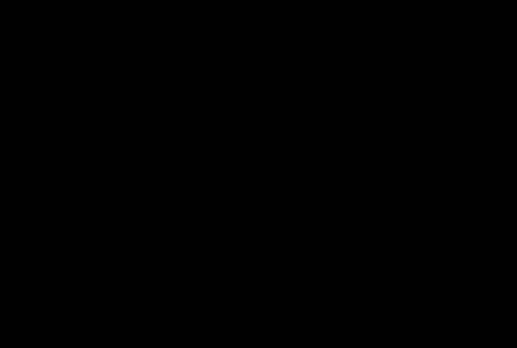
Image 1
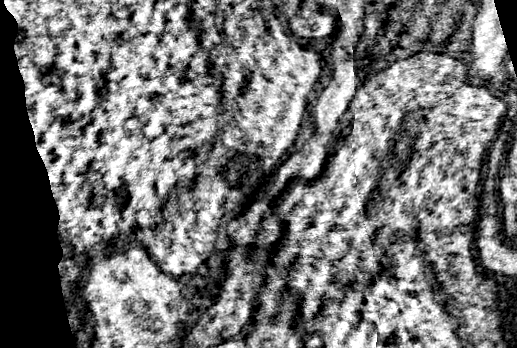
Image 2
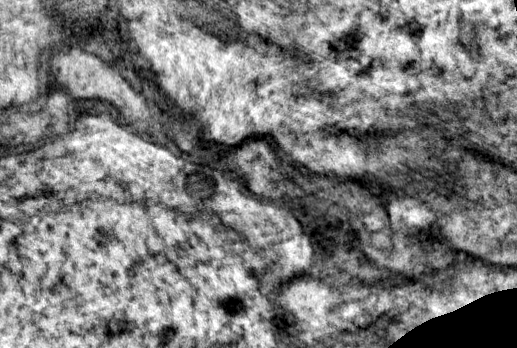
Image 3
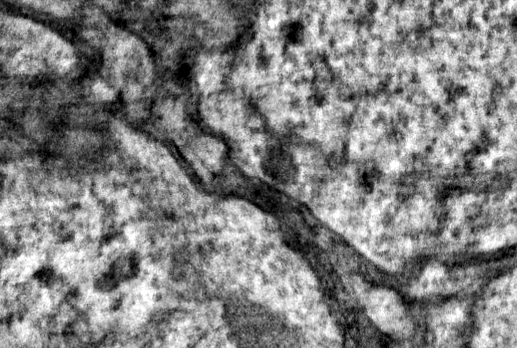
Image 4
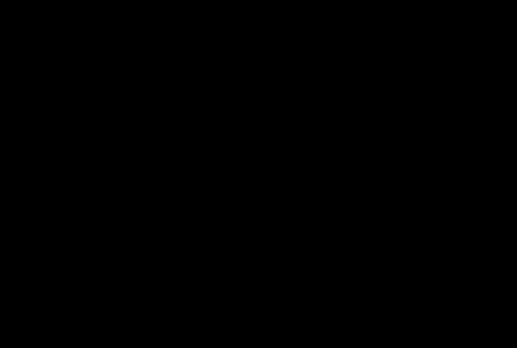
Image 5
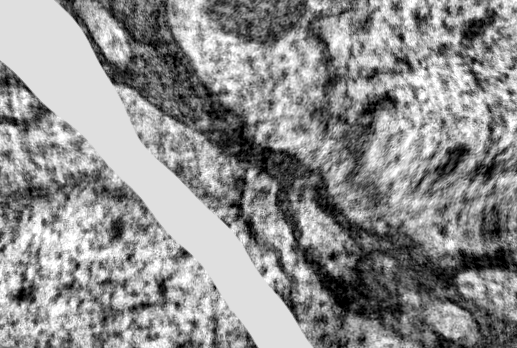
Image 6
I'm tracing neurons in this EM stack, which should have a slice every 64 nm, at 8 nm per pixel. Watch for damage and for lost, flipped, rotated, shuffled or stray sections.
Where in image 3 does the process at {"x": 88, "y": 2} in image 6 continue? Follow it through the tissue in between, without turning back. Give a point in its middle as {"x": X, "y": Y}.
{"x": 82, "y": 74}

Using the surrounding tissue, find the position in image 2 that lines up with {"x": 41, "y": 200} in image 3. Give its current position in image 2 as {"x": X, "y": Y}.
{"x": 212, "y": 10}

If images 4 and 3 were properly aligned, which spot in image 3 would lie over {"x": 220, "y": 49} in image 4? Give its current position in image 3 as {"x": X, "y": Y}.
{"x": 297, "y": 279}

